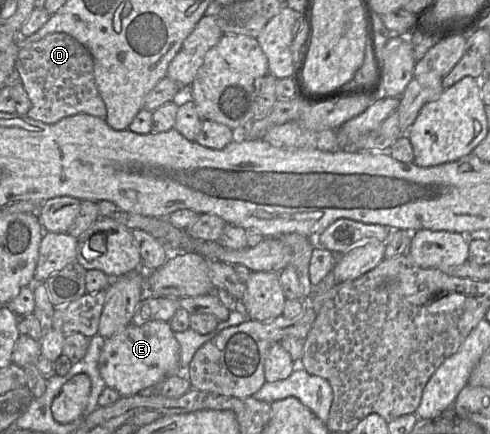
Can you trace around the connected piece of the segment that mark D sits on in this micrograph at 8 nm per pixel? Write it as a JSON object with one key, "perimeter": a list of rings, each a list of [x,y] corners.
{"perimeter":[[[52,33],[38,41],[23,43],[16,69],[31,102],[27,112],[30,118],[46,124],[79,113],[106,119],[106,106],[95,83],[93,58],[87,48],[70,35]]]}

